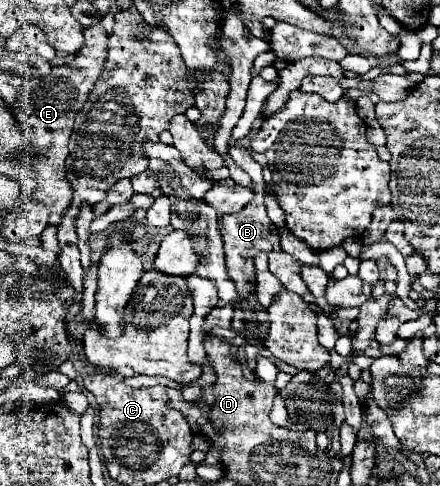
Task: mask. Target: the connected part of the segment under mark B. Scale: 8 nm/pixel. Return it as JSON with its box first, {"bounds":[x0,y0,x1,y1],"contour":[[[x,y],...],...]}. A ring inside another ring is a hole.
{"bounds":[220,144,280,298],"contour":[[[230,144],[228,148],[230,158],[244,170],[250,174],[252,178],[252,186],[254,186],[254,200],[250,204],[246,204],[242,210],[234,212],[234,214],[224,214],[220,218],[220,232],[222,232],[222,240],[224,240],[224,254],[226,254],[226,266],[228,266],[228,274],[236,284],[236,290],[240,294],[240,298],[246,298],[246,294],[250,290],[254,290],[254,258],[260,250],[280,250],[280,240],[278,240],[278,230],[272,224],[272,220],[266,214],[266,206],[264,206],[264,176],[262,176],[262,166],[258,162],[252,160],[250,152],[240,146],[240,144]]]}

